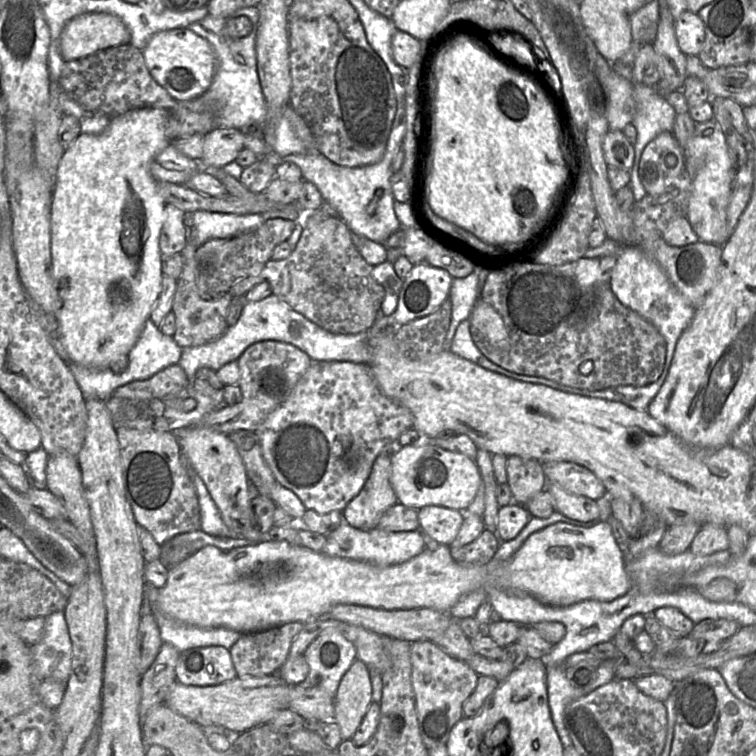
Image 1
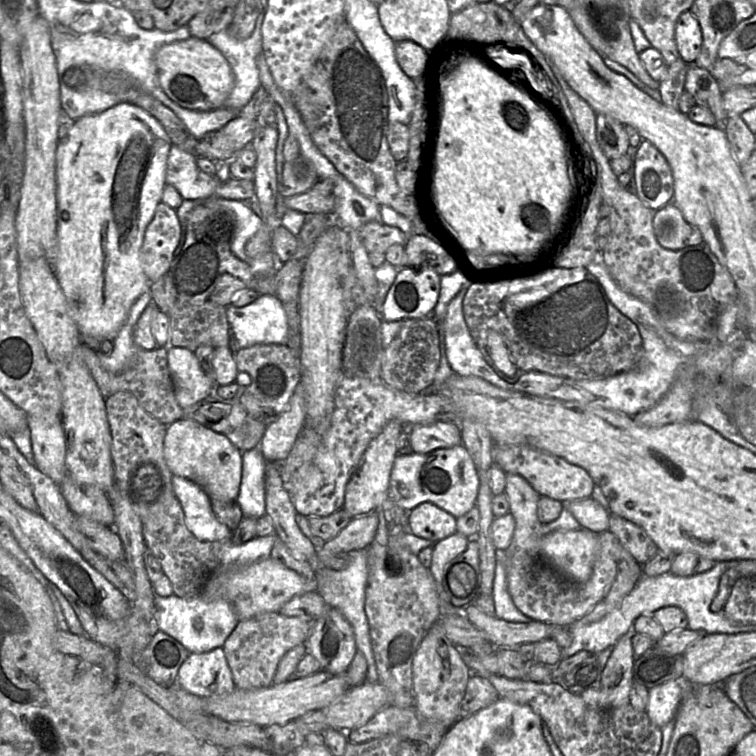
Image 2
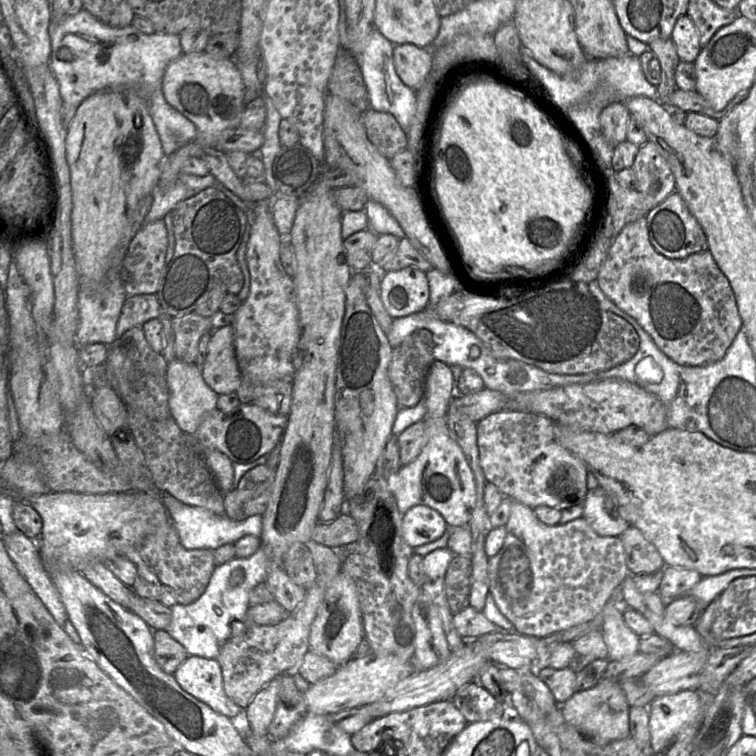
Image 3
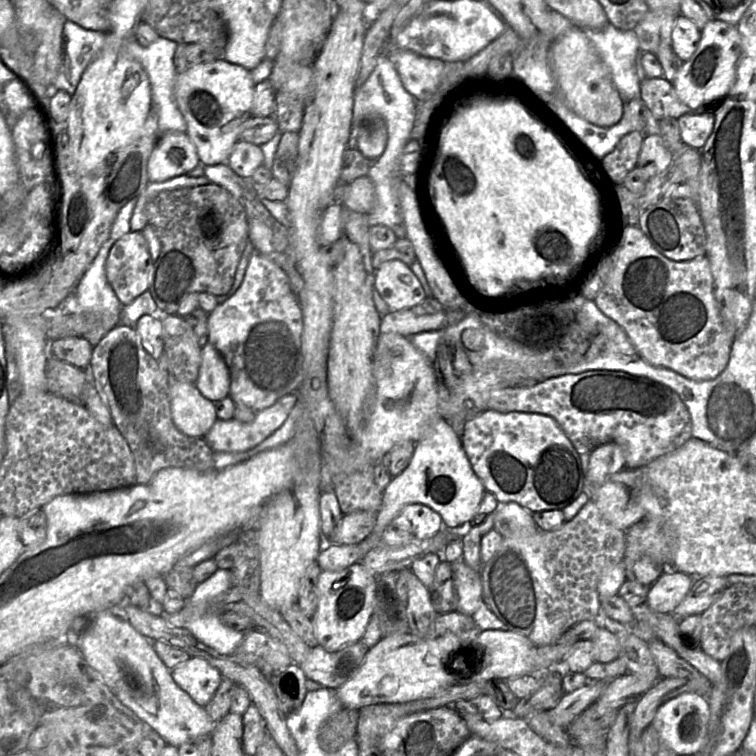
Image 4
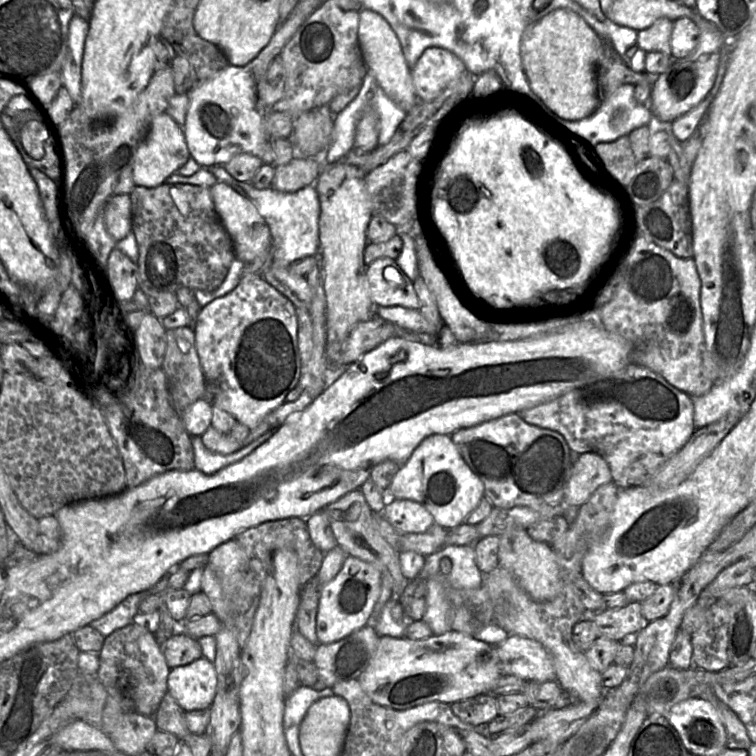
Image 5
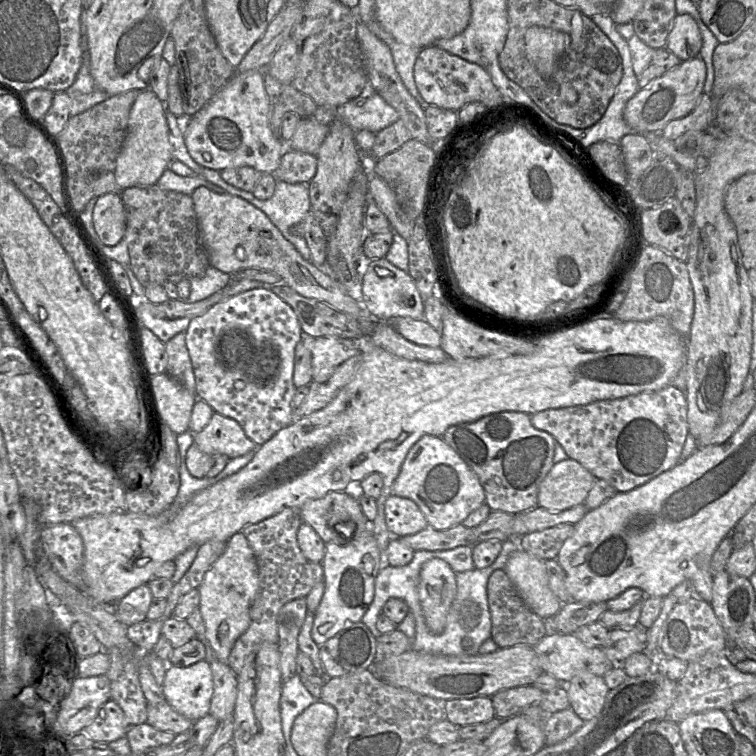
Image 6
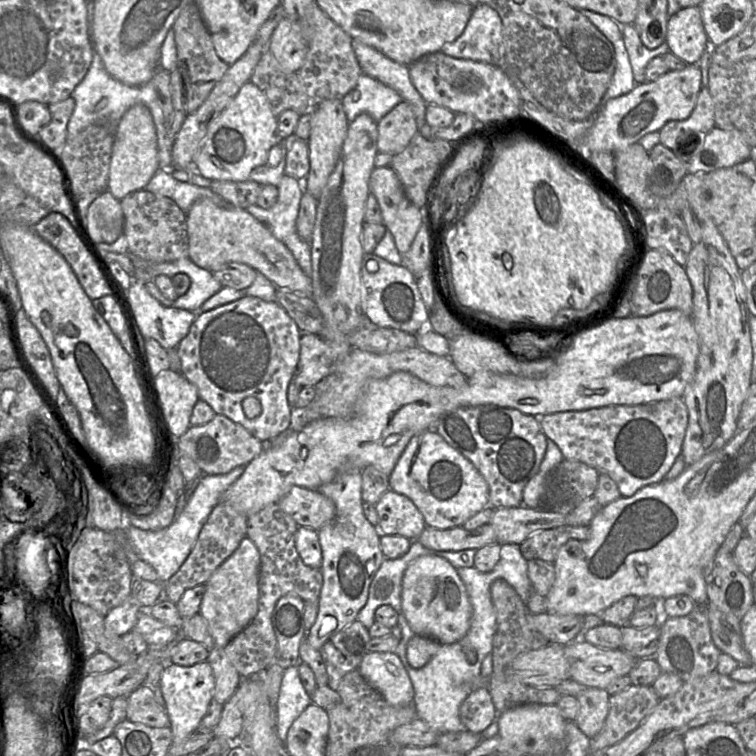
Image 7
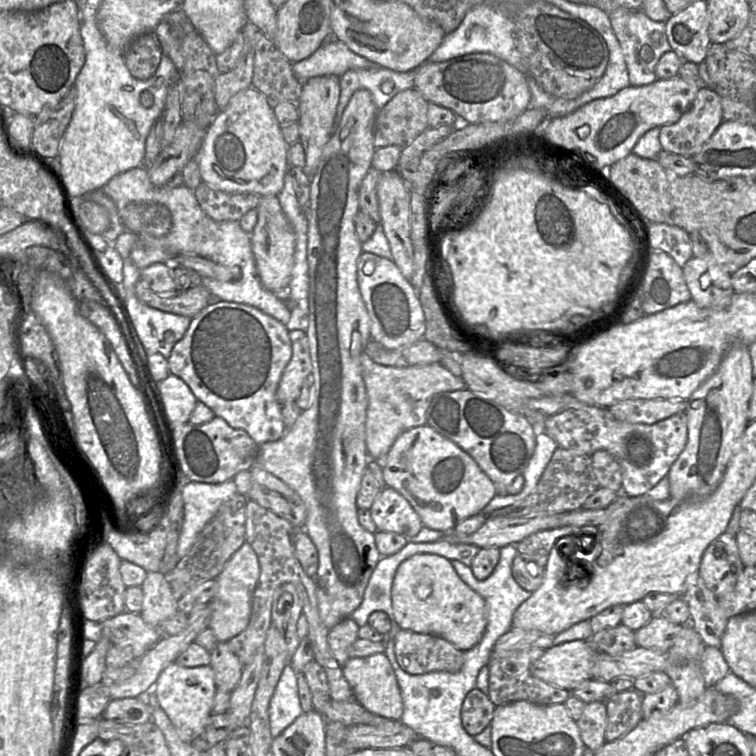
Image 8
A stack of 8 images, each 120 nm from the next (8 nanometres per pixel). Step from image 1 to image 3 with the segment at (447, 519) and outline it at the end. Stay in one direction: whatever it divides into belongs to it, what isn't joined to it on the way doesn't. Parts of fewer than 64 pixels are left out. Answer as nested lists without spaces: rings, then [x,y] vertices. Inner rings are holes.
[[[415,505],[403,514],[403,538],[413,549],[439,539],[448,527],[444,517],[426,505]]]

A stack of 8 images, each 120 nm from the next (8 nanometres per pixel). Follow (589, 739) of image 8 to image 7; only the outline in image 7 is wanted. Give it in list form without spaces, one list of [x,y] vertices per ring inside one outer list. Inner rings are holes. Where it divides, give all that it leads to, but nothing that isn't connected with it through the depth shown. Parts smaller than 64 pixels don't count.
[[[585,687],[578,695],[578,714],[575,723],[589,738],[594,738],[602,729],[609,709],[609,694],[606,689]]]

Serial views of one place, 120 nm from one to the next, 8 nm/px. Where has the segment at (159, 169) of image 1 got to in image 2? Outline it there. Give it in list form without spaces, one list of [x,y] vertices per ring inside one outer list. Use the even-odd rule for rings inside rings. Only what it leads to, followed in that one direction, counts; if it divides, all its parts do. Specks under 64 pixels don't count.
[[[171,146],[165,181],[174,186],[184,200],[205,200],[213,197],[221,182],[221,172],[208,175],[198,168],[196,160],[197,157],[178,146]]]

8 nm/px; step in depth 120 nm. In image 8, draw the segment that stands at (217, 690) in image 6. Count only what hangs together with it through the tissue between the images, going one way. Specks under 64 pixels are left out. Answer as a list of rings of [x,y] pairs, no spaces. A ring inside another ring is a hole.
[[[218,642],[211,651],[210,666],[214,671],[216,688],[231,693],[241,679],[244,665],[237,655],[230,650],[227,642]]]

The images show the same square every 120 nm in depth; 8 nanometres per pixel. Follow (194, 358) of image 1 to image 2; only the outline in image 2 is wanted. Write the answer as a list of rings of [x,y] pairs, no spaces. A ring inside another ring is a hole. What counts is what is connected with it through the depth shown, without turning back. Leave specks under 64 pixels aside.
[[[261,295],[243,307],[229,305],[226,316],[234,350],[256,344],[288,344],[287,314],[281,301],[274,296]]]

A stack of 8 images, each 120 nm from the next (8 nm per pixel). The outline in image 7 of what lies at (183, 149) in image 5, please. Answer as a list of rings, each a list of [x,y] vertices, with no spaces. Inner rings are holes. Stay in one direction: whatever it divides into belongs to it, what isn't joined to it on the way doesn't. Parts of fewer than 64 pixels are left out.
[[[136,104],[126,111],[117,127],[108,191],[121,200],[131,192],[145,189],[159,168],[157,133],[151,112],[145,105]]]

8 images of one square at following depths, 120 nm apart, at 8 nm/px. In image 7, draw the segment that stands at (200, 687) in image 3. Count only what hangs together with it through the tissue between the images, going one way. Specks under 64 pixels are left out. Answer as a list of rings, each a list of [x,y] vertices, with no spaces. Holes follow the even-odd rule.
[[[207,661],[188,667],[167,663],[160,679],[160,687],[170,720],[169,728],[173,737],[172,744],[180,744],[197,730],[202,718],[208,711],[211,701],[214,699],[215,678],[212,667]]]

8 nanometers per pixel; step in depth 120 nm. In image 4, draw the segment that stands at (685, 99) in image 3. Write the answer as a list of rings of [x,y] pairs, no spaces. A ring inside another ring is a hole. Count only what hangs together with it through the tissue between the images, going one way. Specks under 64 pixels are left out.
[[[664,77],[644,78],[640,81],[641,99],[650,114],[658,121],[683,115],[702,114],[702,110],[691,109],[678,98],[671,82]]]

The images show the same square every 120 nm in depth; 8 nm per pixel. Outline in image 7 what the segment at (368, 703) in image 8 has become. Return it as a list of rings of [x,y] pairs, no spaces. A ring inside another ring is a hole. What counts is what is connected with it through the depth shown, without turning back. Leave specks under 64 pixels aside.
[[[368,652],[357,671],[389,704],[404,706],[413,702],[413,685],[396,653]]]

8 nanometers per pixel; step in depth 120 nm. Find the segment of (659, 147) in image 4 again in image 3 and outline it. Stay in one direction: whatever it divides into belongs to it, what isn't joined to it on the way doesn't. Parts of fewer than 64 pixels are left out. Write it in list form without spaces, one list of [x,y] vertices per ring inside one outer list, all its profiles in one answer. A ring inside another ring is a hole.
[[[648,141],[639,147],[633,166],[638,191],[662,203],[675,191],[674,174],[656,145]]]

